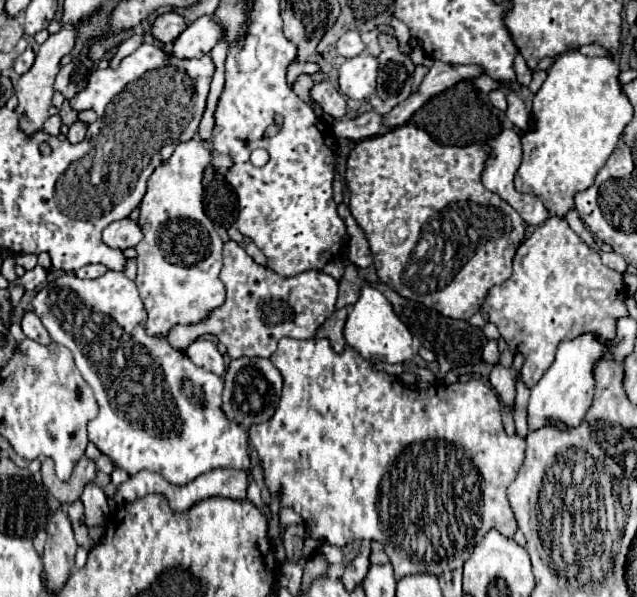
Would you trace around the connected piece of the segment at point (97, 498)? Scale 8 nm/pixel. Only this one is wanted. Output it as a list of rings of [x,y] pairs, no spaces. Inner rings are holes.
[[[87,484],[81,500],[85,504],[85,522],[89,528],[95,528],[107,520],[107,516],[109,516],[107,496],[99,486]]]

